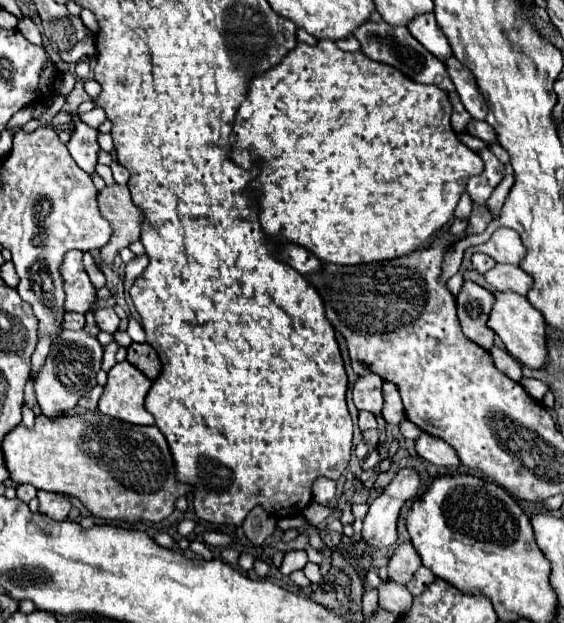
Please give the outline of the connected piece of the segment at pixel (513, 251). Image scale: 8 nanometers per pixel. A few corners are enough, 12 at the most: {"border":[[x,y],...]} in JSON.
{"border":[[500,227],[486,243],[469,248],[496,263],[520,265],[526,247],[514,229]]}

